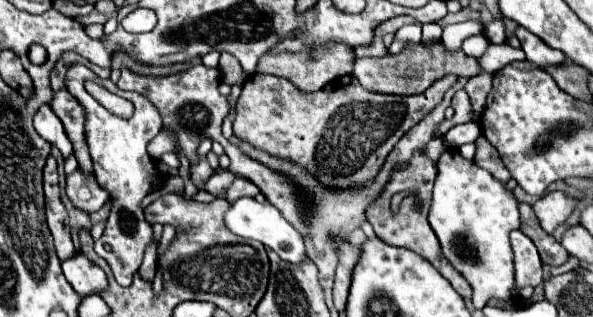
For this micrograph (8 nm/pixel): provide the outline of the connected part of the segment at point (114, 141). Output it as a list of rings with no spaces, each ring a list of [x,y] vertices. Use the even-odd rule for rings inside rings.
[[[75,64],[69,68],[67,76],[65,76],[65,86],[67,90],[83,104],[85,112],[87,112],[87,142],[89,142],[89,152],[93,158],[93,168],[95,168],[95,178],[99,180],[99,184],[103,184],[103,190],[109,192],[111,198],[111,214],[107,218],[103,236],[95,242],[95,252],[107,260],[107,264],[113,270],[115,280],[121,286],[129,286],[133,280],[133,274],[139,270],[141,262],[143,262],[143,254],[145,248],[153,242],[153,228],[151,224],[147,224],[145,216],[143,216],[143,208],[141,202],[147,196],[149,190],[159,188],[165,180],[165,172],[161,172],[159,162],[153,160],[147,152],[147,144],[159,134],[159,130],[163,128],[161,116],[155,110],[155,106],[141,94],[137,92],[125,92],[119,90],[111,80],[101,80],[99,76],[95,76],[87,66]],[[85,82],[97,82],[99,86],[107,88],[109,92],[123,96],[127,100],[133,102],[135,106],[135,114],[129,120],[123,120],[119,116],[113,116],[111,112],[107,112],[87,90],[85,90]],[[105,246],[111,246],[111,252],[107,252]]]

